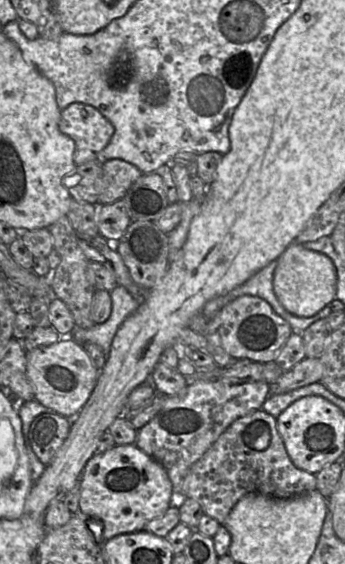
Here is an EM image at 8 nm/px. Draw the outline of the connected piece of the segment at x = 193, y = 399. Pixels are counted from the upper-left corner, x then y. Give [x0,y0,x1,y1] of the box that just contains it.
[135,380,270,492]

